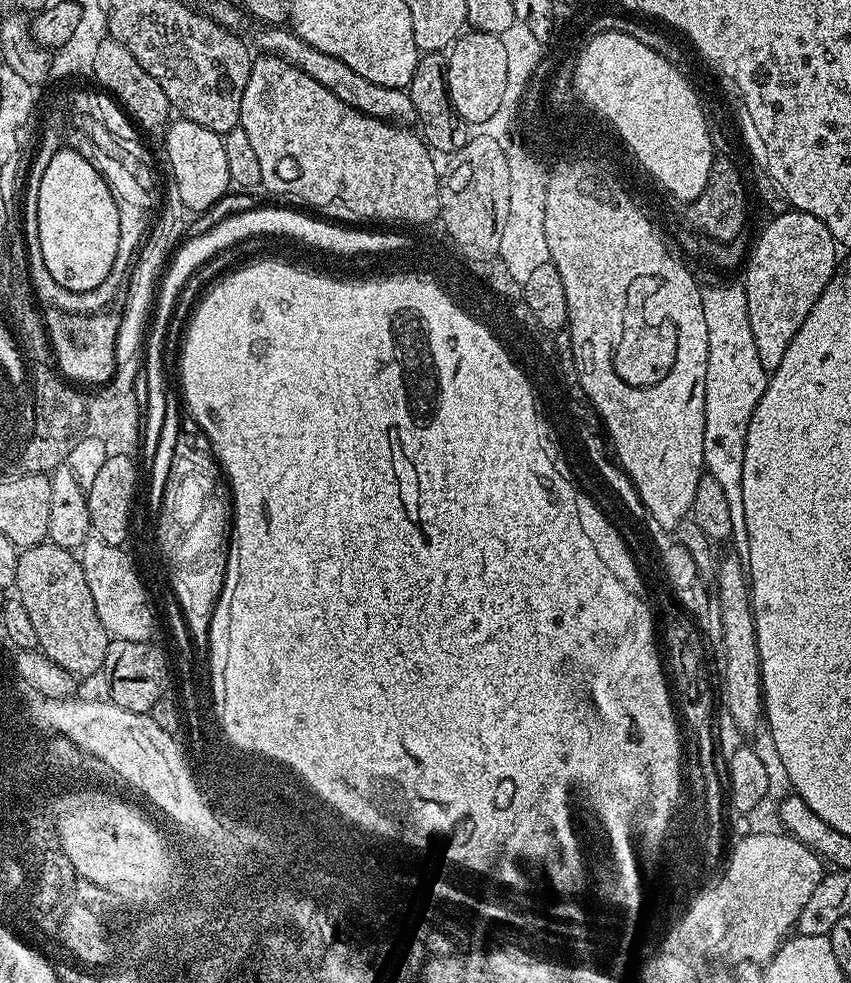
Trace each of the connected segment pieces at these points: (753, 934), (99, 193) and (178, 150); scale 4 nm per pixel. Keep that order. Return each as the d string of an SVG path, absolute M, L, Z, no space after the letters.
M780 830L752 832L730 852L731 848L720 881L693 895L686 919L696 927L692 936L697 946L705 948L712 955L709 957L739 966L744 964L743 960L764 966L789 939L802 906L810 902L810 894L814 894L826 868L816 852Z
M65 150L60 156L60 172L45 170L42 174L42 182L38 186L38 240L41 242L42 257L44 262L46 262L46 270L50 270L50 275L54 277L54 282L58 282L58 286L62 286L66 290L71 292L94 290L106 278L106 274L110 274L110 270L114 266L114 258L118 254L119 237L120 215L118 214L118 206L111 190L108 189L108 183L100 174L99 167L89 157L84 156L80 152Z
M176 118L169 123L162 136L164 148L168 151L168 164L172 167L171 179L178 186L182 194L182 201L194 213L201 214L230 192L232 179L230 170L226 170L226 150L224 149L223 135L214 130L206 130L206 126L198 126L194 122L183 118Z

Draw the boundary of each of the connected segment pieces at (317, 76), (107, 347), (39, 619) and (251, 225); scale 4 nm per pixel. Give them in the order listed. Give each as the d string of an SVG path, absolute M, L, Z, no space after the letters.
M260 26L256 32L256 44L260 47L261 53L282 58L287 64L310 74L310 78L314 78L314 82L322 82L322 86L326 86L326 90L330 90L330 94L334 94L339 100L346 102L346 106L350 106L354 110L365 112L368 116L376 116L379 120L399 122L404 126L411 125L416 120L414 102L408 97L405 89L378 86L374 82L370 82L370 78L362 78L362 74L354 74L354 70L350 70L350 66L346 66L346 62L342 62L330 54L322 54L318 50L314 50L314 46L310 46L310 42L298 38L298 34L292 31L291 27Z
M109 306L92 316L75 314L52 314L46 320L48 337L51 340L50 356L56 359L59 375L76 386L96 384L103 386L111 380L118 370L116 353L120 344L120 326L123 322L123 311L119 307Z
M51 542L23 549L17 558L15 590L20 595L18 603L34 622L39 651L73 678L92 676L103 669L110 637L95 610L83 566L69 549Z
M255 206L242 213L234 213L226 217L220 224L207 229L205 233L195 233L189 235L176 248L170 263L165 267L162 281L170 284L170 290L158 290L158 294L172 294L174 299L186 286L186 282L198 269L208 260L212 260L220 252L225 252L228 248L243 245L243 240L252 240L255 236L289 236L292 242L299 242L302 238L302 218L307 218L309 213L304 210L292 208L261 208Z

